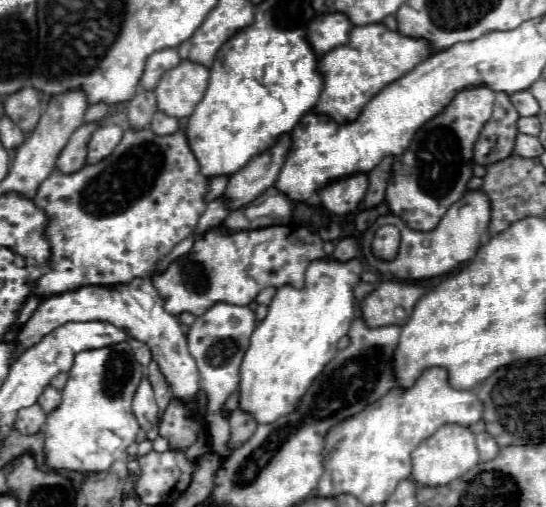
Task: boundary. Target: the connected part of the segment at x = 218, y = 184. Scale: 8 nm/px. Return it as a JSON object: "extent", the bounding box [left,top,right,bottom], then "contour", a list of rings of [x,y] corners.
{"extent":[205,177,227,201],"contour":[[[215,177],[209,181],[209,193],[205,195],[205,201],[215,201],[225,193],[225,185],[227,185],[227,177]]]}

